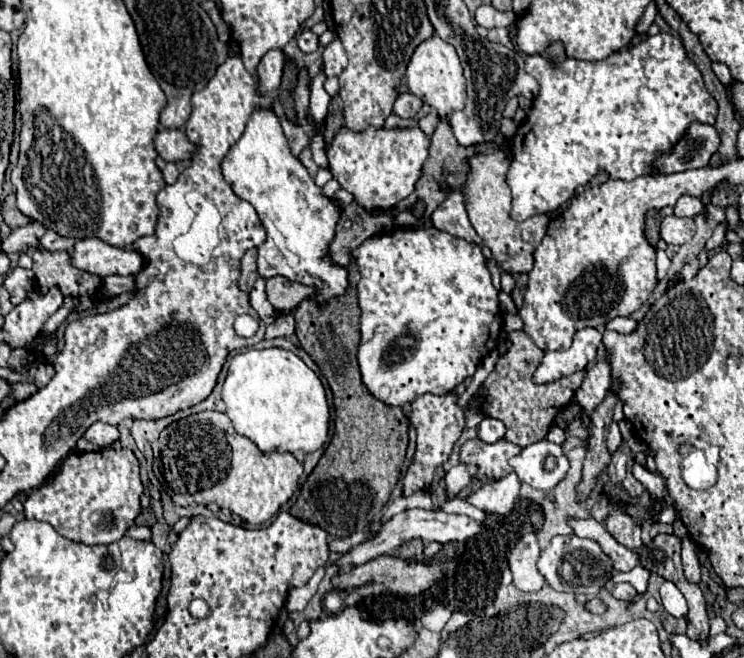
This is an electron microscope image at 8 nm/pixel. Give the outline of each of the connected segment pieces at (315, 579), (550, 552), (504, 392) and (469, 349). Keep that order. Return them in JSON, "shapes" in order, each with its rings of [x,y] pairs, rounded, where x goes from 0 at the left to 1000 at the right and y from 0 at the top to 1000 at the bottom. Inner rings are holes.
{"shapes":[[[[427,863],[427,866],[422,869],[422,875],[414,881],[411,891],[390,897],[390,903],[387,903],[387,909],[384,909],[384,924],[387,924],[387,930],[403,930],[403,927],[409,927],[411,918],[414,918],[414,915],[419,912],[419,906],[425,903],[427,888],[433,884],[433,878],[435,878],[435,863]]],[[[745,815],[742,824],[731,833],[723,851],[723,866],[734,878],[734,884],[750,900],[774,900],[774,903],[804,903],[823,878],[823,851],[806,836],[806,830],[796,821],[769,815]]],[[[685,505],[685,520],[688,526],[672,547],[667,550],[664,562],[653,574],[653,581],[645,587],[642,599],[653,599],[653,626],[677,641],[680,647],[679,669],[688,672],[702,681],[726,672],[734,660],[737,650],[745,638],[745,632],[769,608],[772,596],[782,584],[788,562],[785,565],[772,565],[769,571],[761,571],[750,581],[734,584],[734,587],[718,587],[715,568],[723,559],[728,547],[728,532],[718,523],[718,517],[707,505]]],[[[583,343],[581,347],[532,347],[524,356],[500,359],[495,365],[489,365],[478,380],[473,380],[473,392],[478,395],[484,419],[487,419],[487,426],[481,429],[481,456],[484,456],[484,471],[487,471],[487,477],[484,477],[487,517],[484,517],[484,529],[481,529],[481,553],[484,553],[484,565],[487,565],[487,581],[492,584],[495,596],[505,608],[516,611],[519,617],[543,617],[570,599],[586,599],[586,602],[602,599],[613,587],[618,587],[629,571],[634,571],[640,556],[667,526],[667,514],[675,502],[675,474],[672,474],[672,462],[669,462],[669,444],[661,435],[661,422],[653,407],[653,392],[642,371],[613,362],[594,350],[586,350]]]]}

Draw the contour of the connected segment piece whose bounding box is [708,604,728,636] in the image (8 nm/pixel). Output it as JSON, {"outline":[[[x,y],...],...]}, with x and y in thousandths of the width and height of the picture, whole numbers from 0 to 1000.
{"outline":[[[952,918],[952,933],[954,933],[954,967],[962,967],[962,964],[976,960],[978,948],[976,948],[976,942],[973,942],[973,939],[962,936],[962,930],[960,930],[957,918]]]}

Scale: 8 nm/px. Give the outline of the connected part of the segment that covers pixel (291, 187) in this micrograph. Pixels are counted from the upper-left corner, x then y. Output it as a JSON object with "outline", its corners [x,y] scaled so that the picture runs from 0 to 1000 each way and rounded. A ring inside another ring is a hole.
{"outline":[[[366,164],[339,170],[325,210],[298,243],[298,264],[315,295],[341,313],[358,347],[360,362],[347,377],[349,419],[392,419],[392,426],[425,435],[427,447],[422,453],[446,453],[449,447],[460,447],[460,441],[465,441],[465,407],[449,404],[441,395],[441,371],[449,359],[457,316],[433,298],[433,289],[422,280],[411,252],[390,231],[376,179],[366,170]],[[382,386],[395,386],[398,398],[390,401]]]}

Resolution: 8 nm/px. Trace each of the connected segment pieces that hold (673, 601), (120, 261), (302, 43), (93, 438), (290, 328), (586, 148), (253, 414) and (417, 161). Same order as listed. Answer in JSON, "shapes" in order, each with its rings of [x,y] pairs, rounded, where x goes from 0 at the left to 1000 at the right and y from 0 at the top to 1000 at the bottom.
{"shapes":[[[[892,884],[887,891],[887,909],[890,909],[890,921],[909,939],[922,936],[922,912],[917,906],[917,900],[903,888],[903,884]]],[[[113,362],[102,365],[99,380],[91,383],[97,404],[116,410],[129,419],[177,419],[191,410],[194,395],[185,383],[153,377],[134,362]]],[[[409,46],[403,55],[401,55],[401,70],[406,79],[425,79],[427,73],[427,55],[417,46]]],[[[129,641],[126,647],[121,647],[113,660],[113,666],[118,666],[121,672],[132,675],[134,681],[140,678],[148,678],[153,672],[159,672],[161,660],[159,660],[159,650],[151,647],[151,644],[142,644],[142,641]]],[[[379,477],[374,480],[360,498],[358,498],[358,517],[374,514],[374,511],[390,511],[395,508],[395,483],[392,477]]],[[[887,49],[882,55],[871,55],[866,64],[855,67],[855,70],[847,70],[847,73],[839,73],[839,76],[831,76],[831,79],[820,82],[817,88],[806,91],[806,94],[782,94],[782,91],[761,88],[753,97],[739,97],[739,91],[734,91],[734,88],[728,88],[723,82],[707,85],[707,109],[723,122],[726,140],[715,152],[715,167],[712,167],[707,185],[696,191],[694,207],[688,210],[688,243],[685,243],[685,255],[683,255],[683,264],[680,264],[680,280],[688,289],[688,322],[685,322],[685,331],[699,334],[699,337],[710,334],[715,328],[723,328],[723,325],[731,325],[737,331],[750,328],[750,316],[772,298],[774,286],[777,283],[788,283],[804,261],[815,261],[823,274],[839,274],[839,277],[847,277],[847,274],[852,274],[858,267],[884,264],[884,258],[879,252],[882,240],[890,237],[890,234],[901,234],[903,225],[909,222],[909,216],[917,207],[922,207],[925,191],[930,185],[944,185],[944,188],[954,188],[954,191],[962,188],[965,158],[962,158],[960,146],[952,140],[952,134],[949,134],[949,128],[944,122],[944,112],[935,103],[935,97],[925,88],[917,61],[911,55],[906,55],[906,52],[898,52],[898,49]]],[[[382,529],[320,535],[298,587],[298,608],[317,657],[336,666],[352,687],[422,687],[438,672],[444,623],[435,587],[395,535]]],[[[465,191],[441,219],[444,261],[462,289],[476,298],[489,319],[519,319],[548,301],[567,264],[567,249],[575,240],[578,213],[559,195],[503,195],[473,201]]]]}

